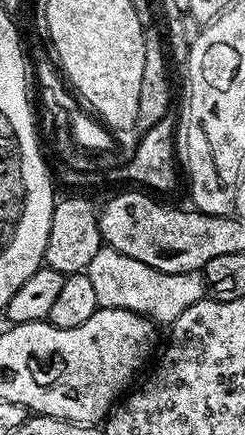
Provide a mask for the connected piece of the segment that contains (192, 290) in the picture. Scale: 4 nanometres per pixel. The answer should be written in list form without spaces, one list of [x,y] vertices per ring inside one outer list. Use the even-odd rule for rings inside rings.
[[[107,246],[96,253],[90,262],[88,274],[96,288],[99,307],[128,309],[149,317],[158,325],[174,323],[176,317],[188,309],[188,305],[196,305],[207,294],[202,271],[160,273],[160,269],[152,269],[152,265],[144,265],[144,261],[136,261],[136,257],[128,257]]]

